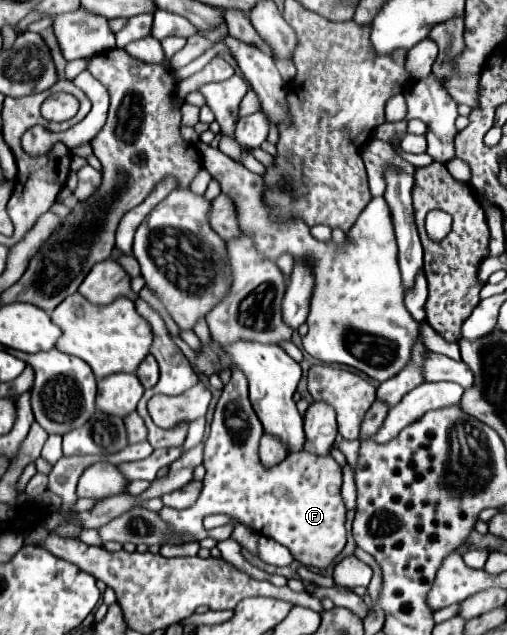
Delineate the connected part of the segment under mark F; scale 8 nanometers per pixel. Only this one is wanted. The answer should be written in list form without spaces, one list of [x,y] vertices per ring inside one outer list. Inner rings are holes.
[[[237,368],[231,372],[231,380],[223,388],[221,400],[215,408],[211,434],[205,440],[203,466],[207,468],[207,474],[199,500],[185,510],[173,510],[165,506],[159,514],[175,532],[189,532],[197,536],[197,540],[229,538],[233,532],[231,526],[213,530],[203,526],[203,518],[209,514],[229,514],[239,524],[245,524],[247,528],[261,532],[263,536],[273,538],[289,548],[297,562],[305,566],[327,568],[345,548],[341,466],[331,456],[311,456],[311,452],[301,452],[287,456],[273,468],[263,468],[257,454],[263,428],[247,396],[247,378]]]

